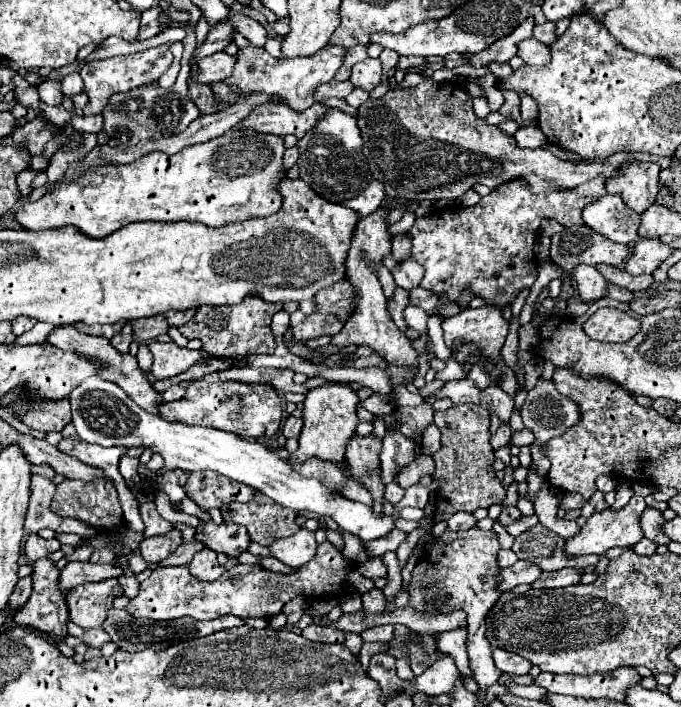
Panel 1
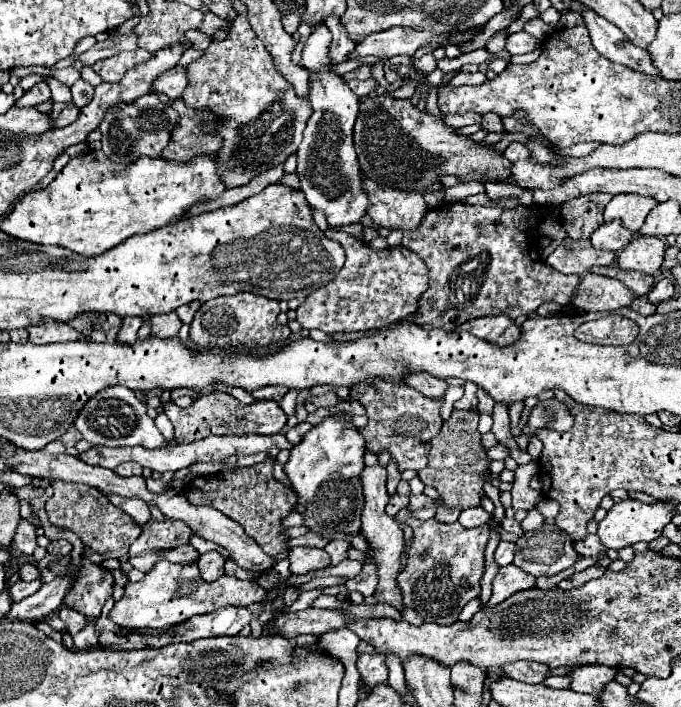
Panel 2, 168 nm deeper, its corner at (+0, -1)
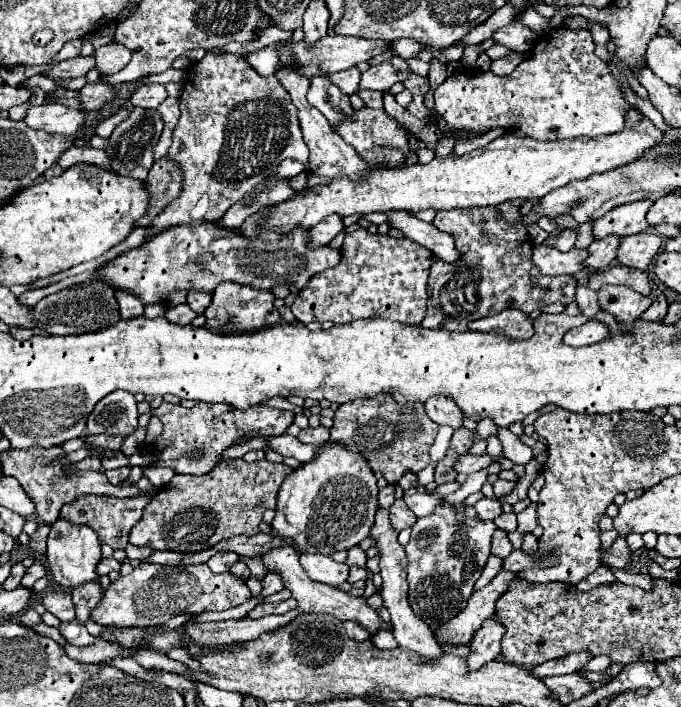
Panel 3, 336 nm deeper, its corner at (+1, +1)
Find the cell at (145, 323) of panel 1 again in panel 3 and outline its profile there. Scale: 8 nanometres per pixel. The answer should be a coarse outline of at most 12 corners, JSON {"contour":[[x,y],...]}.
{"contour":[[175,305],[165,311],[173,325],[189,325],[197,313],[189,305]]}

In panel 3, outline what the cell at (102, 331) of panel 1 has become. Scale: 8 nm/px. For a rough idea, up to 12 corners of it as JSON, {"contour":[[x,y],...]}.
{"contour":[[111,287],[63,289],[35,305],[51,335],[83,335],[119,321]]}

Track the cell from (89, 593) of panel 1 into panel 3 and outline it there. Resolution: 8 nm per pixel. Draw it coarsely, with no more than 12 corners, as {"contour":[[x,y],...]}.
{"contour":[[65,519],[47,537],[47,565],[63,589],[99,581],[101,545]]}

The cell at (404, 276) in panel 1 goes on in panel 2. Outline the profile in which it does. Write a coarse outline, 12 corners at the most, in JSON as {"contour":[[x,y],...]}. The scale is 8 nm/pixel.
{"contour":[[328,231],[344,267],[296,309],[304,329],[372,331],[418,309],[428,269],[404,245]]}

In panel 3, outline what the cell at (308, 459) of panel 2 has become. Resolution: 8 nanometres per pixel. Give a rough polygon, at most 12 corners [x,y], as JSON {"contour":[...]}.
{"contour":[[329,439],[285,477],[273,535],[347,551],[369,535],[377,479]]}

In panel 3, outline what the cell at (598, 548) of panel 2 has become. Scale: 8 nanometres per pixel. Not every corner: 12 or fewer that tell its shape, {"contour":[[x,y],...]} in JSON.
{"contour":[[623,535],[603,549],[601,563],[623,569],[631,551]]}

